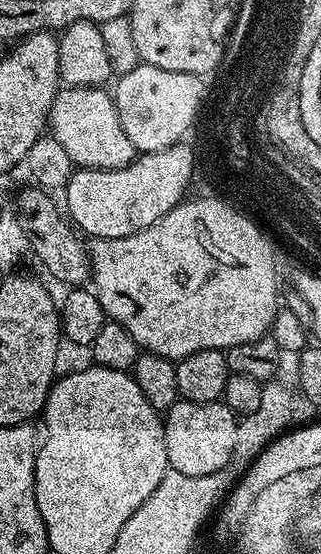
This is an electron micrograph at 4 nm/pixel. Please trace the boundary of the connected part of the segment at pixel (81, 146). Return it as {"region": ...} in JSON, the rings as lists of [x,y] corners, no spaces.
{"region":[[[63,88],[50,107],[48,129],[60,143],[60,147],[68,151],[77,168],[122,169],[134,162],[134,144],[132,139],[128,139],[128,135],[124,135],[124,127],[120,127],[120,115],[114,106],[114,98],[105,88]]]}

